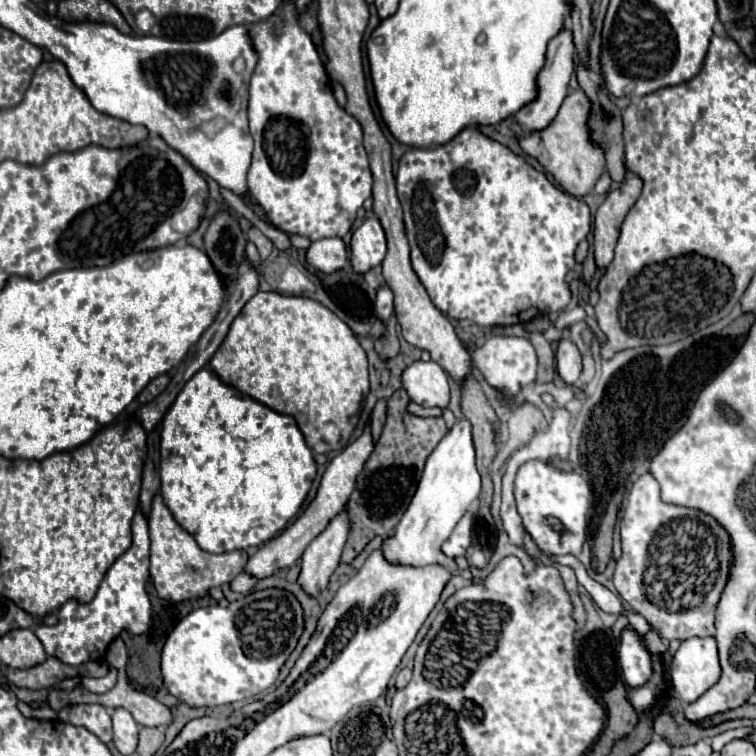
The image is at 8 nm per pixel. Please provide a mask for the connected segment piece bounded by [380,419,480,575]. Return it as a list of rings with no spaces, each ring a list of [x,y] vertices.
[[[460,419],[428,457],[422,479],[406,513],[394,527],[392,535],[382,541],[380,551],[386,557],[386,561],[394,565],[414,567],[438,563],[446,567],[450,573],[458,573],[456,563],[442,553],[442,543],[448,539],[448,535],[452,533],[460,517],[466,513],[466,509],[478,499],[480,475],[476,471],[474,455],[476,453],[472,445],[472,427],[466,419]]]

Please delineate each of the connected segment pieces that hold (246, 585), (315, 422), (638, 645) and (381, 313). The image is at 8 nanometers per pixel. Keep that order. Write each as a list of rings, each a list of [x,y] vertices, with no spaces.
[[[240,573],[230,585],[232,585],[232,591],[238,591],[238,593],[248,593],[254,585],[258,583],[256,577],[250,577],[250,573]]]
[[[262,289],[250,297],[240,315],[232,321],[226,339],[210,359],[210,369],[226,385],[236,387],[266,407],[284,415],[294,415],[306,445],[314,453],[342,451],[348,445],[350,435],[358,425],[362,397],[370,389],[366,353],[342,319],[314,299]]]
[[[634,629],[622,631],[618,646],[618,663],[624,679],[630,687],[644,685],[652,675],[652,659],[642,643],[642,637]]]
[[[382,285],[378,289],[378,295],[376,295],[376,301],[374,301],[374,309],[376,309],[376,315],[380,317],[380,321],[386,325],[394,313],[394,307],[392,307],[392,291]]]

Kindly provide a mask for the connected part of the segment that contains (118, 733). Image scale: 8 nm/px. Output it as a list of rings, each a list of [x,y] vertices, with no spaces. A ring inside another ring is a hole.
[[[118,707],[112,715],[112,725],[114,725],[114,745],[122,755],[134,753],[138,745],[138,723],[130,715],[130,711]]]

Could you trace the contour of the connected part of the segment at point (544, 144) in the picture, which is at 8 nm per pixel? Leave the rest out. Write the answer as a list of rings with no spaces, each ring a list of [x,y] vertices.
[[[576,89],[574,93],[566,95],[558,115],[546,129],[532,131],[526,137],[518,139],[520,147],[528,155],[536,157],[538,163],[556,179],[556,183],[574,197],[582,197],[590,193],[600,173],[604,171],[604,153],[598,145],[592,145],[588,137],[588,129],[586,129],[588,109],[590,109],[588,97],[582,93],[582,89]]]

